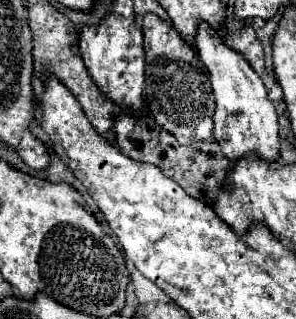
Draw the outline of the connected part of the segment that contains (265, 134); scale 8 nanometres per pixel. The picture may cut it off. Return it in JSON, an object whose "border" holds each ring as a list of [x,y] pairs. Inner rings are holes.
{"border":[[[206,22],[200,24],[196,34],[196,50],[210,72],[210,82],[216,98],[214,112],[214,138],[220,144],[222,154],[234,164],[250,154],[260,156],[268,162],[280,160],[280,138],[278,138],[278,116],[274,104],[266,96],[266,88],[260,76],[250,68],[242,54],[230,50],[218,32]]]}

